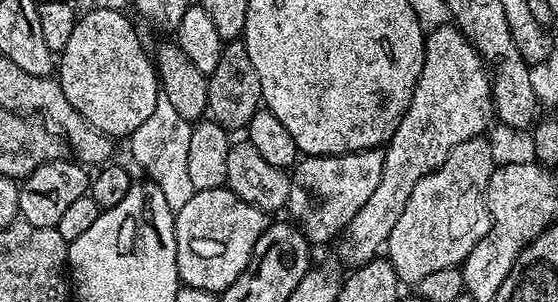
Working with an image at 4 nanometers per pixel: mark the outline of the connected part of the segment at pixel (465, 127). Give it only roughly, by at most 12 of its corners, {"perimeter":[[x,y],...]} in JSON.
{"perimeter":[[458,26],[425,38],[381,184],[342,235],[386,247],[417,180],[493,122],[491,76]]}

